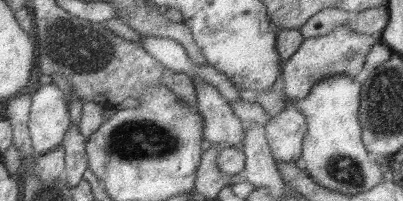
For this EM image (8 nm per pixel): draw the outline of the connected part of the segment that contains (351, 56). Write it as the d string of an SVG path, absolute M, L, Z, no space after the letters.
M348 24L334 28L330 34L324 34L318 38L306 38L300 44L300 48L282 66L284 96L292 102L300 102L300 100L306 100L308 92L314 86L318 86L318 82L322 82L324 78L332 78L336 74L356 78L362 72L368 50L372 50L372 46L376 42L378 42L378 38L374 38L370 34L358 34L358 32L350 30Z

